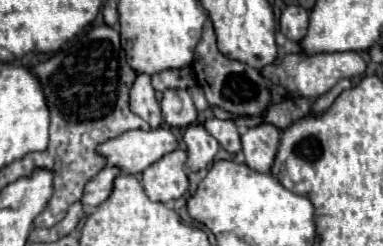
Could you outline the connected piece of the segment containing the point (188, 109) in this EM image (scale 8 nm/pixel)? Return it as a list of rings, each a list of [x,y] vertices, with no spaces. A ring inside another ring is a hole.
[[[168,89],[160,101],[164,123],[170,127],[188,127],[196,121],[196,107],[188,89]]]

